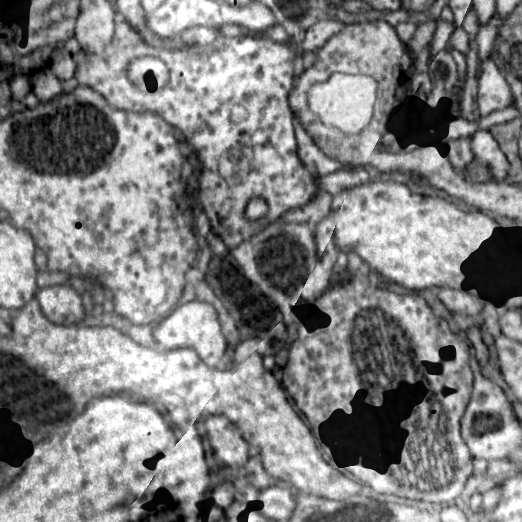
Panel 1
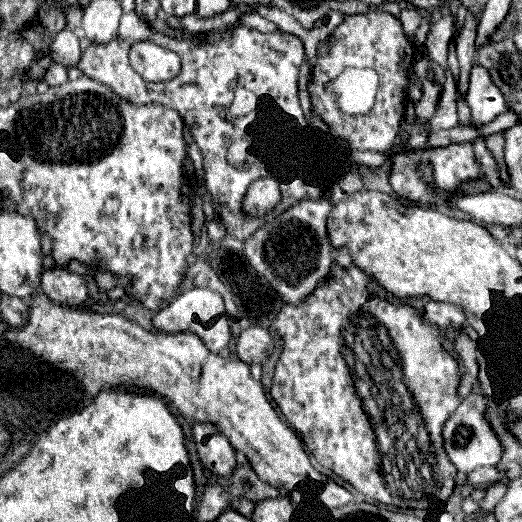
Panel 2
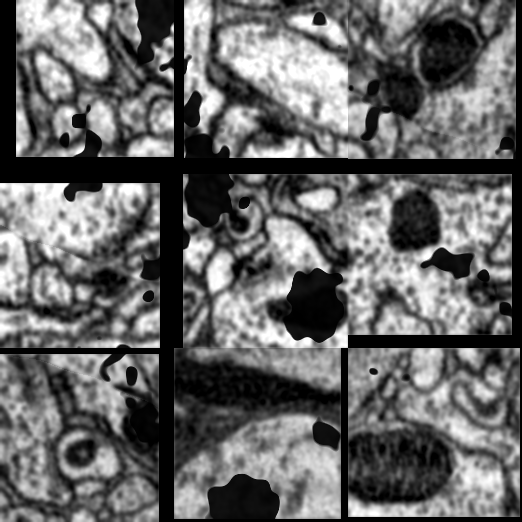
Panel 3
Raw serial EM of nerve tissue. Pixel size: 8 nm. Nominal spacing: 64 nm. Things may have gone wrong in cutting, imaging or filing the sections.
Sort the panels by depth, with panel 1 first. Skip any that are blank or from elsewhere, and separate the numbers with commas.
1, 2, 3

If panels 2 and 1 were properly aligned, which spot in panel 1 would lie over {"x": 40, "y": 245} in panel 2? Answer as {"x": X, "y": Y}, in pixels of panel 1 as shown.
{"x": 32, "y": 256}

